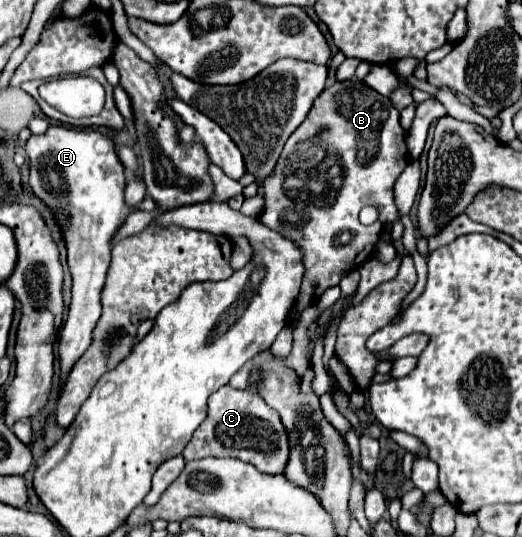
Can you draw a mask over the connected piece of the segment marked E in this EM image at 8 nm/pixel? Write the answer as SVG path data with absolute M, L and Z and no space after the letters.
M51 125L43 135L31 135L25 151L31 161L29 185L33 193L49 205L63 229L67 243L67 263L73 275L69 315L59 335L61 389L69 377L69 369L73 369L77 359L85 353L85 349L89 349L93 329L101 317L99 295L111 261L111 237L133 209L153 211L157 209L157 203L151 197L145 197L135 207L125 205L123 165L117 159L113 141L97 131L79 131L63 125Z

